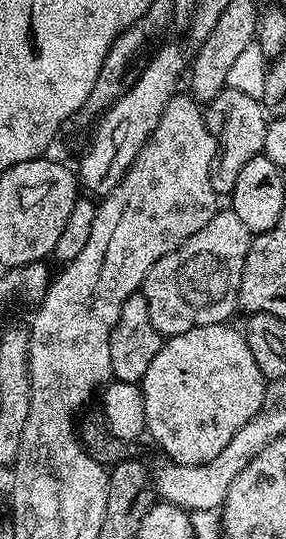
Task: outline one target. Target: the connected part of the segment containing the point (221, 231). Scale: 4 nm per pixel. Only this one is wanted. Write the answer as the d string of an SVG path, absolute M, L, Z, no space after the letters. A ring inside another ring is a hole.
M222 208L212 216L212 220L208 220L208 224L204 224L204 228L200 228L200 232L188 236L184 244L152 264L148 276L144 276L140 292L148 300L148 313L152 315L152 324L163 336L231 321L234 310L239 309L238 289L244 276L244 260L248 256L251 237L250 230L244 228L240 216L236 216L229 208Z

